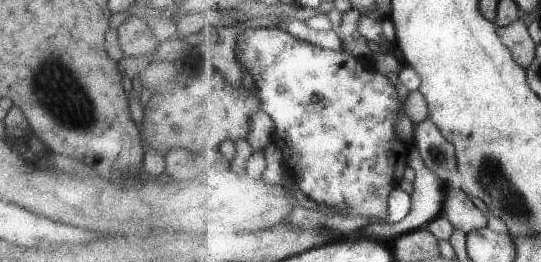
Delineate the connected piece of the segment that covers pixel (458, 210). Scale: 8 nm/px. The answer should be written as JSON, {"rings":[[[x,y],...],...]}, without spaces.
{"rings":[[[453,185],[447,186],[443,213],[449,217],[455,228],[463,231],[465,235],[489,225],[490,215],[475,207],[471,198],[471,195],[462,189],[457,189]]]}

